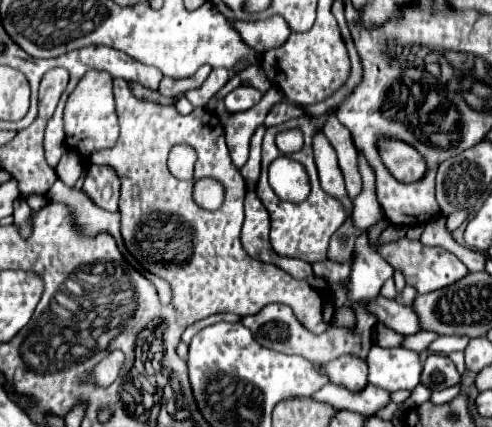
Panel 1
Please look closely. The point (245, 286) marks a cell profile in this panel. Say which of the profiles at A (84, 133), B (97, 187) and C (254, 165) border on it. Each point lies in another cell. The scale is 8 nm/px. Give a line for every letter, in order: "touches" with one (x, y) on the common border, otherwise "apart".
A: touches (117, 123)
B: touches (117, 179)
C: touches (243, 179)

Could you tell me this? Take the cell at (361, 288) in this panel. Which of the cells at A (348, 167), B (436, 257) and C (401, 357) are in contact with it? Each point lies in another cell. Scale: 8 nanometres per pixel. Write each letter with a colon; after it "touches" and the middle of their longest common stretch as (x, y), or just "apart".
A: apart
B: touches (385, 258)
C: apart

